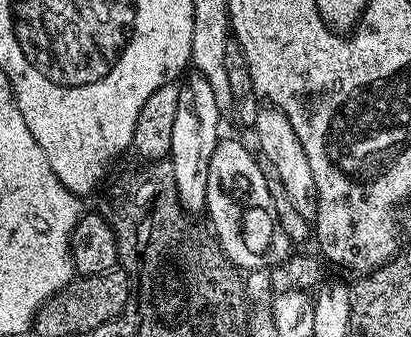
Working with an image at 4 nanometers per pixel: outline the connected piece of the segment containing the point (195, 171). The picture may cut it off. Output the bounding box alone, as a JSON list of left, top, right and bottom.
[169,74,221,213]

